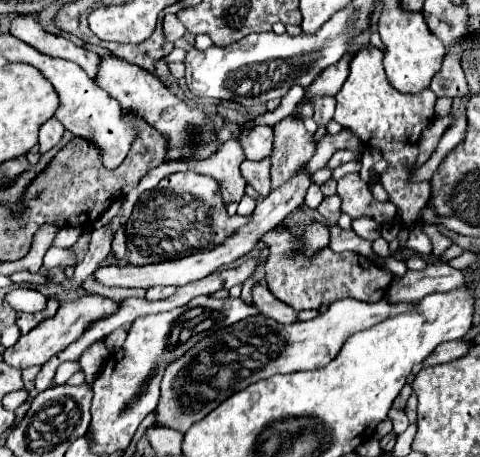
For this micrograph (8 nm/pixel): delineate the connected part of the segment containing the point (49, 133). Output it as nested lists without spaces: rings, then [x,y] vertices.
[[[52,117],[50,121],[42,123],[42,127],[40,127],[40,131],[38,131],[38,145],[40,145],[40,153],[44,153],[44,151],[52,149],[52,147],[60,141],[62,133],[64,133],[64,125],[62,125],[58,119],[54,119],[54,117]]]

